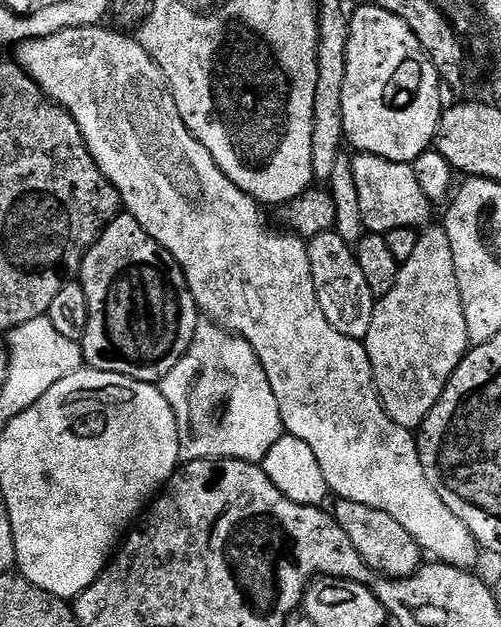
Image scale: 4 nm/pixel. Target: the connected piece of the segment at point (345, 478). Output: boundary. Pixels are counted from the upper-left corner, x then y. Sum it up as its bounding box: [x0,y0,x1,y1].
[16,24,480,571]

